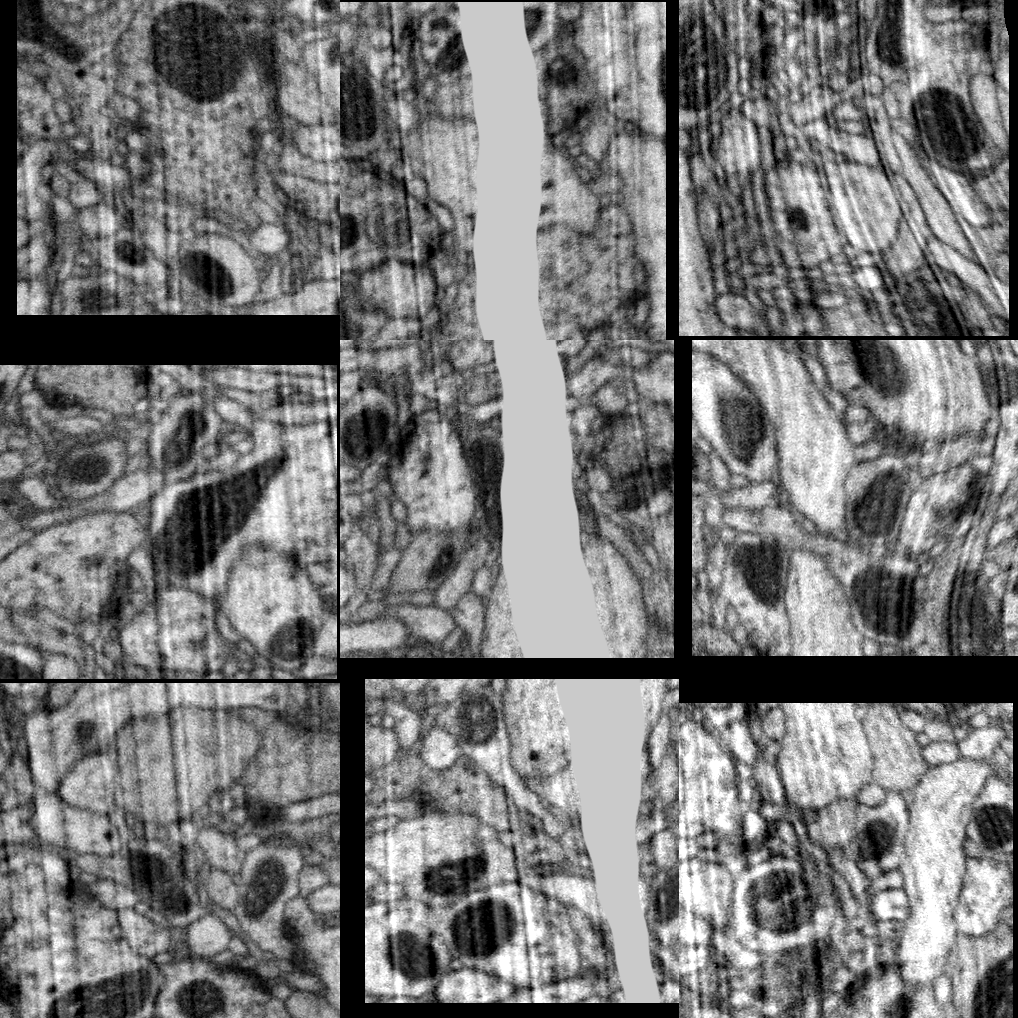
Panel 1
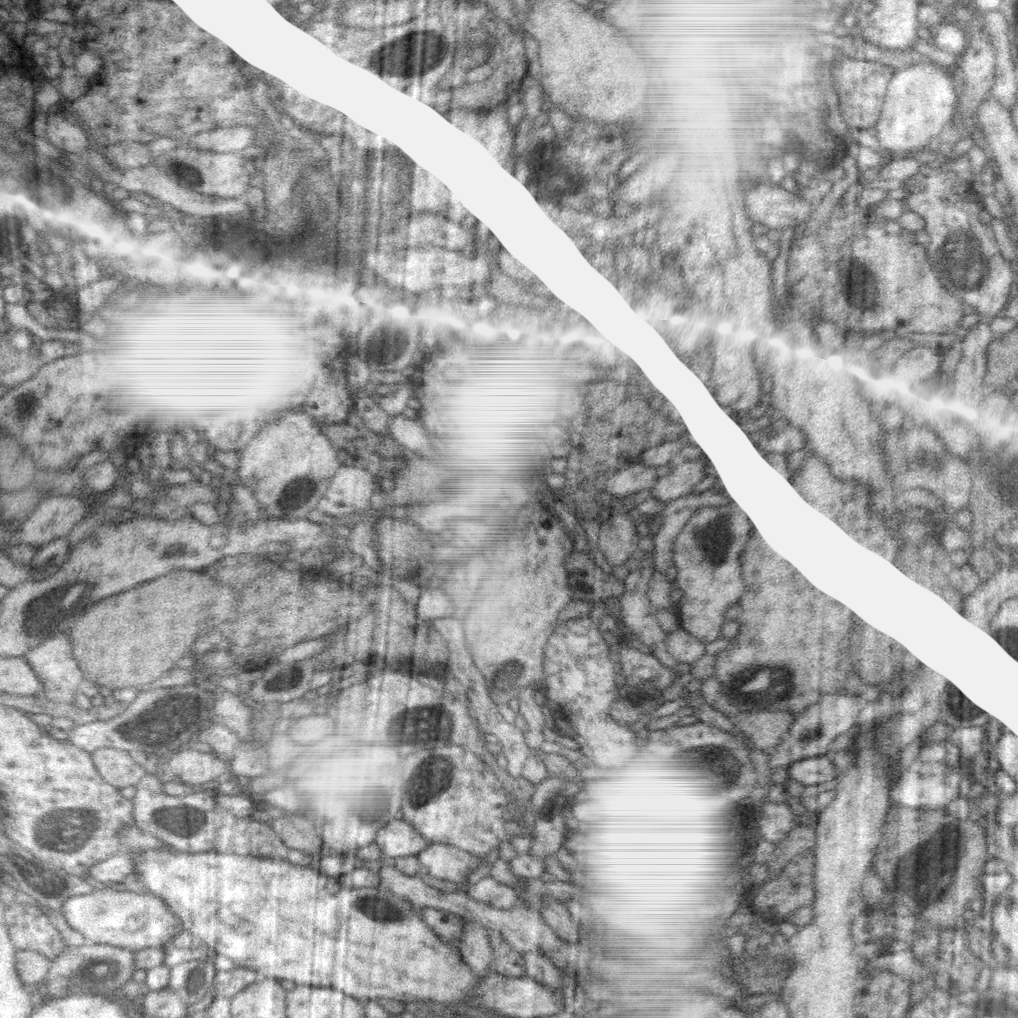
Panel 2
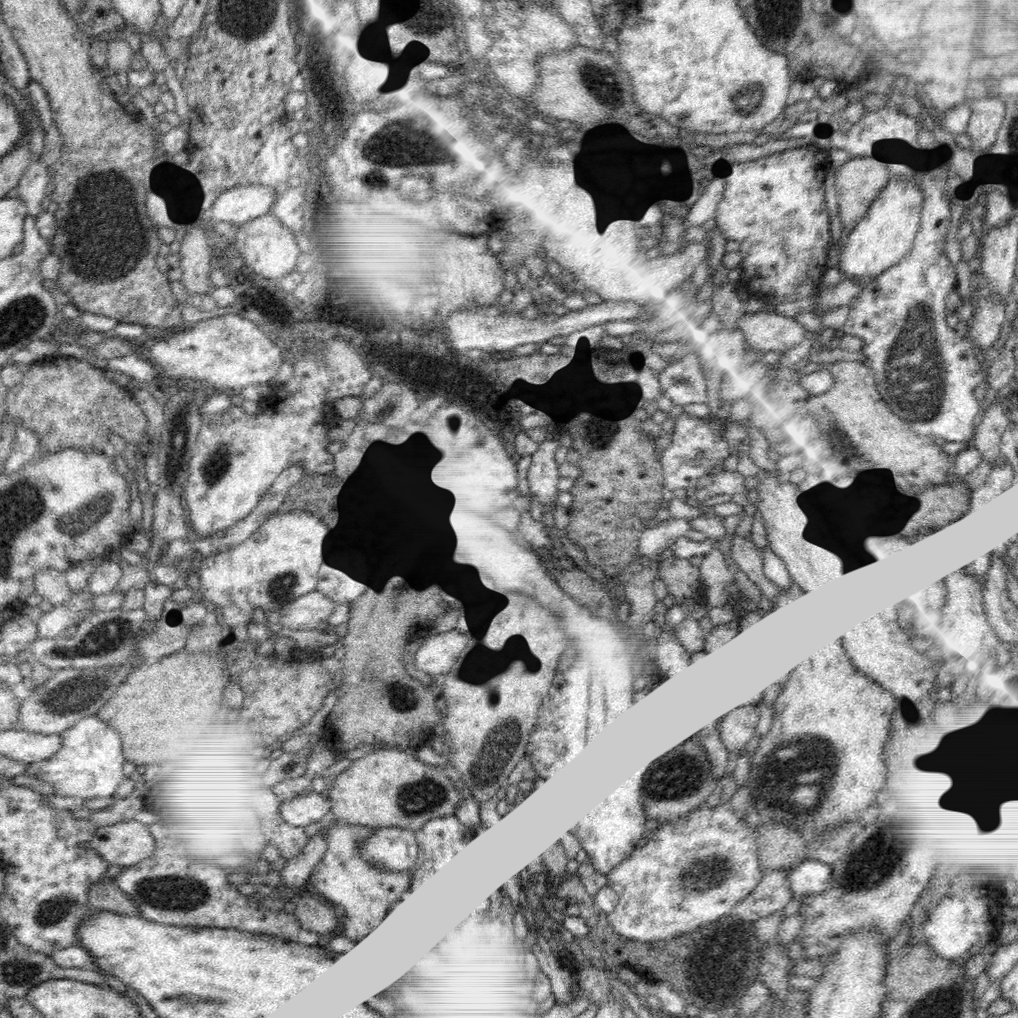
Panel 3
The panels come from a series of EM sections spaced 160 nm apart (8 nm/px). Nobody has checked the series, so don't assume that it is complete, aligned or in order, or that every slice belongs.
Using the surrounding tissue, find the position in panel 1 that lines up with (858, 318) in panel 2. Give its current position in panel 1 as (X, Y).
(898, 436)

